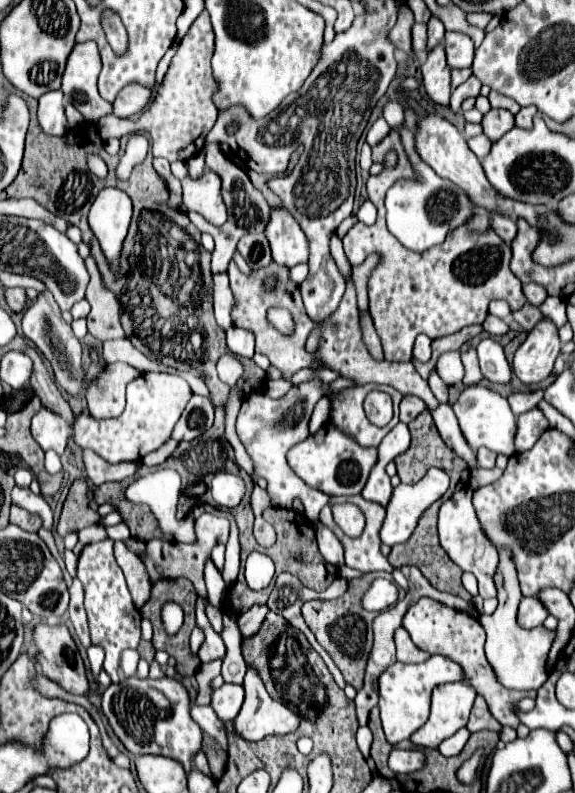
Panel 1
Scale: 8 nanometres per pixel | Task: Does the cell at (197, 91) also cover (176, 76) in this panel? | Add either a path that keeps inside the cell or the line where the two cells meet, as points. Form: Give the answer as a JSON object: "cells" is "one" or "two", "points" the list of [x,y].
{"cells":"one","points":[[176,78]]}

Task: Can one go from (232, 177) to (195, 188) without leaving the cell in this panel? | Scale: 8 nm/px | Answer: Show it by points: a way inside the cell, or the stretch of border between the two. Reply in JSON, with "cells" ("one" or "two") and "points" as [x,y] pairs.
{"cells":"two","points":[[227,220],[229,219],[229,213],[227,213],[227,206],[225,205],[222,196],[222,179],[213,170],[207,169]]}

